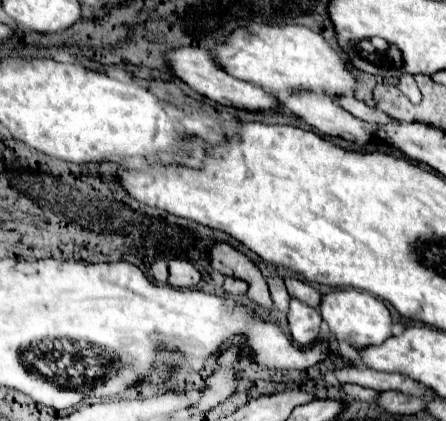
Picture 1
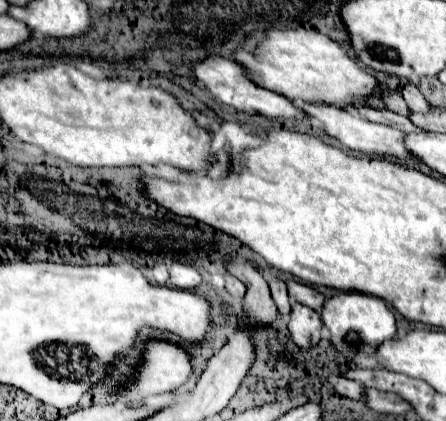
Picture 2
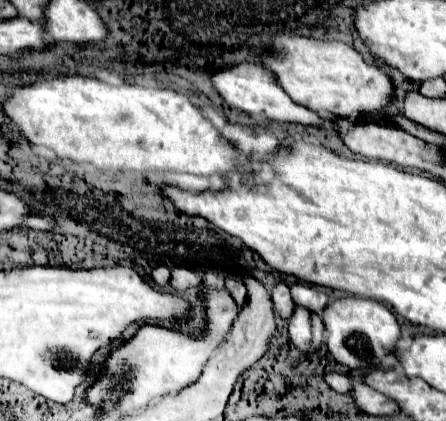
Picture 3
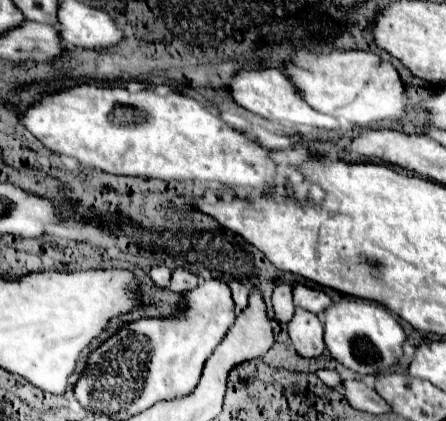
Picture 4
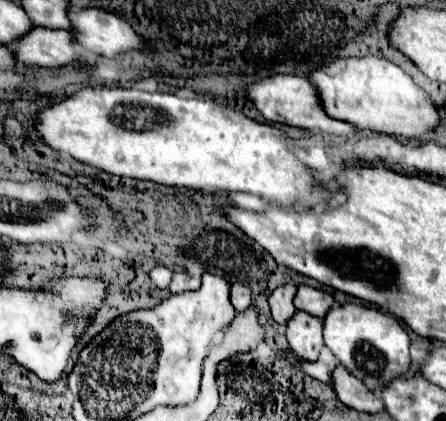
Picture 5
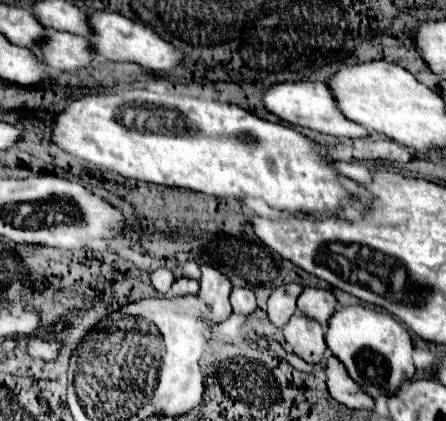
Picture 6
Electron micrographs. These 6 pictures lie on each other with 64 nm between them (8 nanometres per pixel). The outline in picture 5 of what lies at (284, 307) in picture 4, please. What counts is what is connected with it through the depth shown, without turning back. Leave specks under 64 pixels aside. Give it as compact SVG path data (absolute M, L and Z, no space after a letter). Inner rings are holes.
M284 284L284 286L278 286L270 298L268 298L268 304L270 304L270 310L272 310L272 320L276 324L286 324L292 314L296 312L294 308L294 296L296 296L296 286L294 284Z

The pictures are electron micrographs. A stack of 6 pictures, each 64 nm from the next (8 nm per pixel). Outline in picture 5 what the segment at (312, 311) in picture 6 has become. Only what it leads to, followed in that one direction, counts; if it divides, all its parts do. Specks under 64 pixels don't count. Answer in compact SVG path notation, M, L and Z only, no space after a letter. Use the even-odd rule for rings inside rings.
M298 286L298 294L294 298L294 304L298 310L304 310L304 312L324 320L324 316L328 314L328 310L334 304L334 298L326 290L318 290L318 288L310 288L310 286Z

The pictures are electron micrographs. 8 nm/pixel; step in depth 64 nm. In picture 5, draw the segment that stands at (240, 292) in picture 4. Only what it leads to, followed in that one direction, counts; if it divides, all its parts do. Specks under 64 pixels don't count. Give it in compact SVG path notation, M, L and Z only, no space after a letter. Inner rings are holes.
M234 284L232 286L230 300L232 300L232 306L236 308L236 312L244 312L244 310L248 310L248 308L254 306L252 290L248 286L242 286L242 284Z

